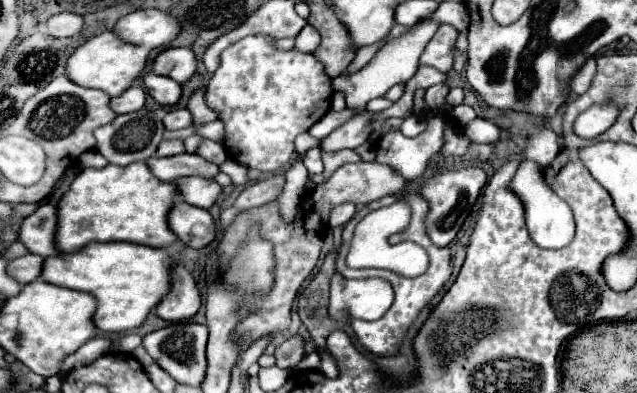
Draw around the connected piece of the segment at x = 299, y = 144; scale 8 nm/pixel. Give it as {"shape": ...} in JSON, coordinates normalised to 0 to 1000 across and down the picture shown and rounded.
{"shape":[[[477,336],[477,341],[471,341],[468,351],[465,351],[465,382],[468,387],[480,387],[484,377],[490,377],[490,372],[502,372],[502,356],[496,356],[496,351],[490,351],[484,336]]]}

